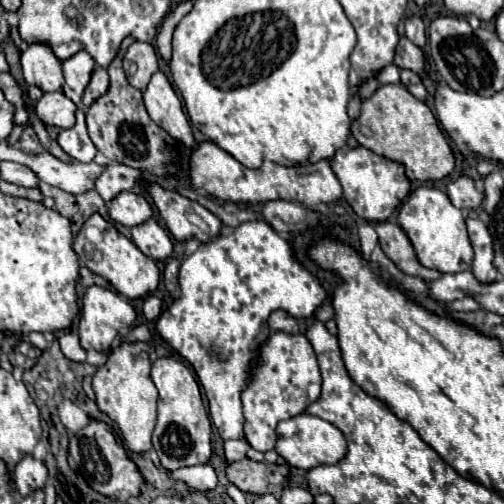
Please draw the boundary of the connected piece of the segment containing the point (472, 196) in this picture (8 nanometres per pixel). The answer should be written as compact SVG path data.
M460 176L458 180L450 182L448 184L448 196L450 196L452 204L458 208L466 206L466 208L474 210L474 208L480 208L484 204L484 194L476 188L474 180L468 176Z

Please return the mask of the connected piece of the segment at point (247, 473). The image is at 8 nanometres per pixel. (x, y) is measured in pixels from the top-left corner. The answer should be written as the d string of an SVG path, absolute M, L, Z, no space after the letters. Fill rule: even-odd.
M244 458L226 466L226 478L242 492L276 494L288 484L288 464L278 466Z

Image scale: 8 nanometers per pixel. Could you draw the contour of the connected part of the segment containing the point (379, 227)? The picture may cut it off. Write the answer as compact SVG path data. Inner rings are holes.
M380 222L376 224L376 232L380 238L380 246L384 250L384 254L408 276L418 276L426 282L436 280L442 276L442 272L438 270L430 270L426 266L422 266L414 254L414 248L408 240L408 236L404 234L404 230L398 224L392 222Z

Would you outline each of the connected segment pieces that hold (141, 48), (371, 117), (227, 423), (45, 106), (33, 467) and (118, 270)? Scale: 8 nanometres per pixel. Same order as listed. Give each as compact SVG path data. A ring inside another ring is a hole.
M136 40L126 50L126 56L122 58L122 68L126 72L130 86L134 86L138 90L146 90L152 74L158 70L156 50L152 48L152 44Z
M386 84L376 90L376 94L362 102L358 124L366 124L370 128L370 136L364 136L356 124L352 124L352 134L360 142L360 146L388 158L394 162L404 164L406 176L410 180L442 180L454 170L454 154L434 118L432 110L422 102L416 100L402 84Z
M254 220L240 224L230 236L220 236L208 244L202 244L180 266L180 298L168 306L158 322L156 332L164 338L182 358L186 358L198 374L198 380L208 398L208 412L222 440L244 438L244 412L242 392L250 386L256 370L256 358L260 346L272 334L268 316L274 310L284 310L298 318L312 316L326 298L326 290L318 278L294 256L294 248L288 240L280 238L266 220Z
M44 92L44 96L36 102L36 112L38 118L48 126L70 128L74 126L76 104L62 92Z
M24 456L18 462L14 472L14 486L20 496L28 496L34 490L42 490L46 480L48 480L48 470L40 460L32 456Z
M92 214L88 222L84 222L82 230L78 232L74 240L74 252L78 258L98 276L106 278L112 288L116 288L118 294L122 294L128 300L138 300L154 292L160 284L160 270L152 258L140 252L140 248L122 236L110 222L106 222L100 214Z

